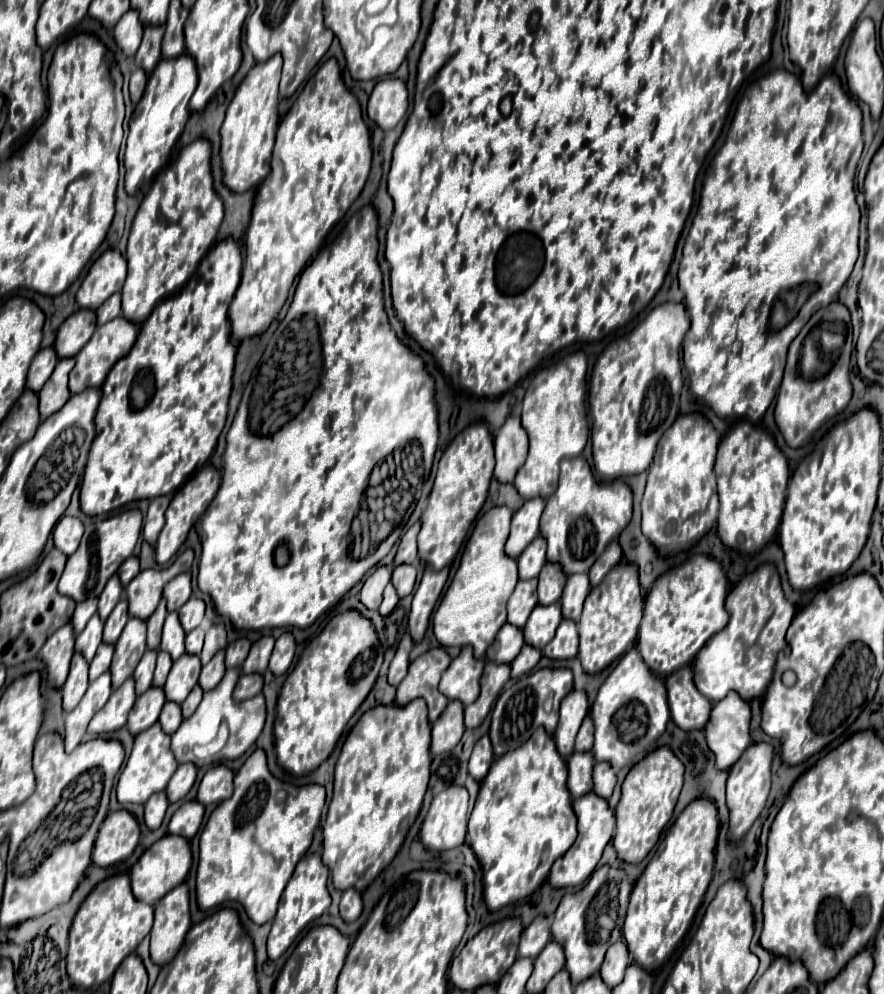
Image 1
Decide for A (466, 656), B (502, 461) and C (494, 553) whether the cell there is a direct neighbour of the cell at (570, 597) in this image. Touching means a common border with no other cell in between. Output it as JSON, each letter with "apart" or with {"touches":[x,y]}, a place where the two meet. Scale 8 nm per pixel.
{"A":"apart","B":"apart","C":"apart"}

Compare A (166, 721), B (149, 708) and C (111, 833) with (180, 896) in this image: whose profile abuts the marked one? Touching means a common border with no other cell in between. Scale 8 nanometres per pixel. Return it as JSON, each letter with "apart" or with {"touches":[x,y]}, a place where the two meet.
{"A":"apart","B":"apart","C":"apart"}

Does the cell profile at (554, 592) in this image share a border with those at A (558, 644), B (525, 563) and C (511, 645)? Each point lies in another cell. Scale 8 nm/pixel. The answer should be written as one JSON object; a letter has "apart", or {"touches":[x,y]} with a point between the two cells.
{"A":"apart","B":{"touches":[541,569]},"C":"apart"}

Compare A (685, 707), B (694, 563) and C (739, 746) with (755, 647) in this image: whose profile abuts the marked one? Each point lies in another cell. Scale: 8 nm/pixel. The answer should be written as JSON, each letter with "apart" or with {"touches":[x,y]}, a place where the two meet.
{"A":{"touches":[697,687]},"B":{"touches":[720,630]},"C":{"touches":[736,695]}}

